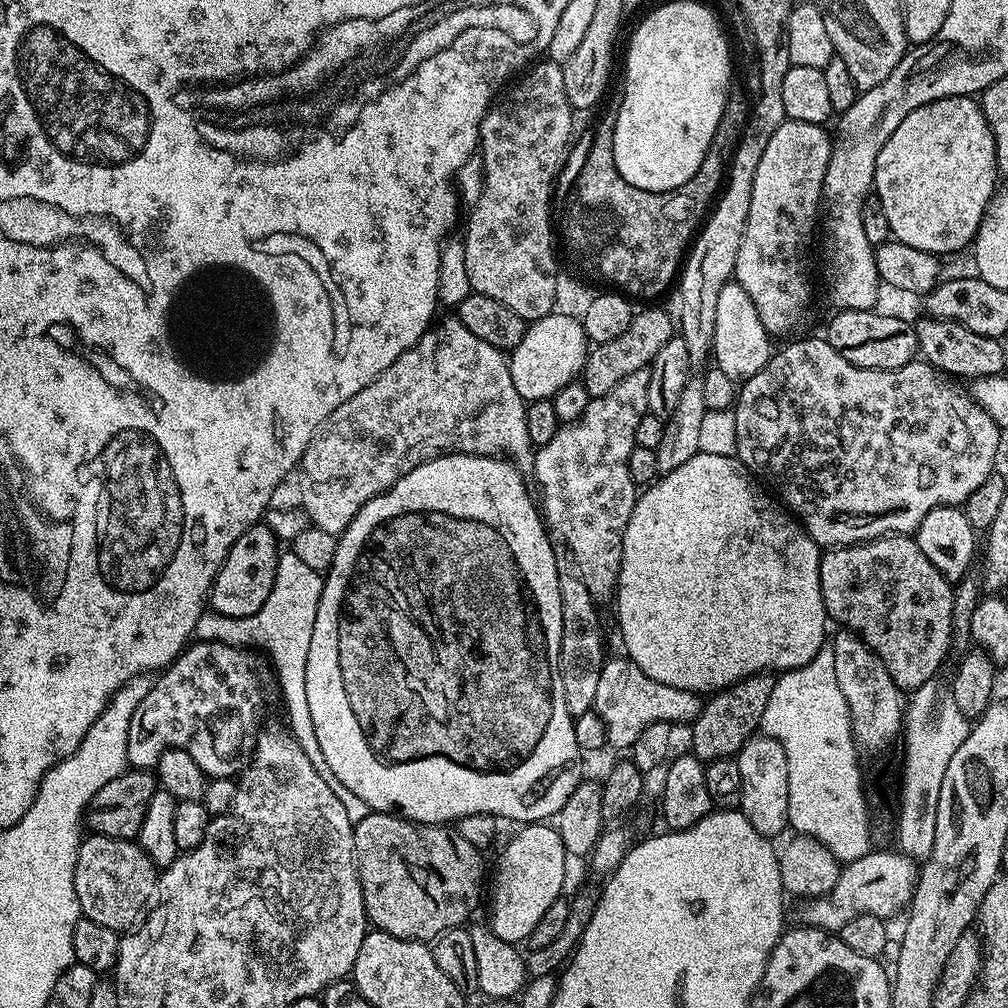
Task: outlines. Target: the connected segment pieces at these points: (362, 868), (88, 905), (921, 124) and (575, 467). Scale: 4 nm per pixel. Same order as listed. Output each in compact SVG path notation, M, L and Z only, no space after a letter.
M369 811L368 816L362 818L362 822L354 825L352 837L354 838L354 850L352 852L356 855L356 873L362 886L364 909L368 915L368 923L375 931L385 932L394 938L402 938L403 940L432 942L443 932L461 927L465 923L464 919L475 910L476 903L480 900L480 883L484 880L484 860L480 857L483 855L481 849L470 846L470 842L466 842L466 838L462 838L462 834L458 834L455 827L443 824L416 824L413 820L403 820L401 816L394 816L391 812Z
M88 834L80 841L78 862L74 866L74 890L80 903L80 915L83 919L98 922L118 934L123 934L141 919L142 913L149 907L156 891L158 869L152 859L144 853L136 840L115 840L109 836Z
M951 96L918 106L918 110L902 118L898 130L890 134L876 159L874 194L882 202L882 210L886 210L891 239L906 242L906 246L914 246L914 250L945 254L960 252L965 247L965 251L975 241L984 212L997 187L994 134L986 122L979 99L971 96Z
M651 367L634 370L634 374L630 374L630 378L622 378L622 382L614 386L614 390L591 397L586 410L582 410L582 418L578 418L573 424L561 426L554 438L550 438L550 442L539 445L534 452L531 475L536 476L536 484L540 487L538 507L545 525L572 557L582 582L586 584L586 590L596 602L613 599L620 577L622 538L630 522L630 514L634 514L638 495L638 485L630 478L628 459L637 447L635 435L638 422L649 413L651 373Z

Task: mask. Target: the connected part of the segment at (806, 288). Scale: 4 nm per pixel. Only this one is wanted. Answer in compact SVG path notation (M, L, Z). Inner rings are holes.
M784 119L782 126L774 130L766 151L762 153L762 159L758 161L758 170L754 173L754 182L750 190L750 210L746 218L746 226L742 234L742 246L738 246L738 258L736 259L735 283L750 294L750 302L754 302L754 310L758 310L758 318L762 318L762 326L766 326L769 337L784 336L800 320L800 315L812 304L812 280L808 277L808 264L804 259L808 256L808 243L812 240L812 231L818 228L818 217L822 212L822 197L824 194L824 179L826 178L826 166L830 162L832 153L832 136L827 127L811 124L810 122L798 122L797 120Z

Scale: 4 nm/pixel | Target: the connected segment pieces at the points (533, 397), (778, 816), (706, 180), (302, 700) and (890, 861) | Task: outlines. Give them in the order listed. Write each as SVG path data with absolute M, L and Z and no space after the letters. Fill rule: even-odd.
M552 313L533 321L524 332L522 342L512 349L508 361L510 376L518 394L527 403L549 400L556 396L563 386L573 383L582 373L590 351L590 342L585 334L583 323L576 318Z
M757 734L743 744L736 760L742 777L740 811L760 834L776 838L789 825L789 767L784 744L773 735Z
M609 87L606 93L606 99L603 101L602 108L608 113L601 118L597 124L594 124L596 131L596 148L592 148L592 156L588 156L588 164L584 164L584 172L580 175L580 180L576 180L576 184L572 184L572 192L568 192L568 196L564 196L564 200L560 200L560 221L554 225L554 228L564 228L564 244L558 249L559 255L568 263L567 271L572 276L579 278L585 282L591 282L595 285L599 281L605 282L605 289L611 290L615 282L623 285L623 295L634 298L641 296L644 302L648 302L651 296L656 296L659 292L664 292L668 288L668 283L677 279L678 273L682 268L682 261L685 259L686 253L698 231L703 225L706 217L709 215L710 209L713 207L714 201L717 199L718 193L721 191L722 185L726 180L726 160L716 160L716 156L706 154L706 158L702 158L702 166L698 166L696 176L690 178L690 182L686 182L680 188L675 188L669 192L647 192L646 190L638 190L634 186L630 186L630 182L626 182L626 178L622 178L622 174L618 174L618 170L614 166L614 154L612 153L612 135L614 134L614 126L616 125L616 111L622 106L623 91L619 87Z
M292 550L281 551L280 565L270 590L270 598L254 614L246 618L230 618L206 610L198 618L194 633L197 641L213 640L231 648L257 644L268 651L276 672L288 680L288 697L284 708L288 711L287 731L302 746L306 758L320 760L320 747L314 734L314 722L310 718L310 706L306 702L306 658L310 658L310 634L314 634L314 618L318 614L318 602L322 598L324 576L306 566Z
M870 850L862 858L847 861L840 869L838 882L834 890L825 896L814 896L805 899L796 908L796 916L801 925L809 928L820 928L823 932L839 934L842 926L859 916L877 916L887 921L888 916L896 916L905 911L912 902L918 875L917 861L902 851L876 852Z

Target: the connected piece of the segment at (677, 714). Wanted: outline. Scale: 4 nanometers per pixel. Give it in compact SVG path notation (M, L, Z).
M630 658L605 659L602 678L598 678L598 698L594 709L599 723L606 726L606 738L611 747L631 749L634 738L654 722L666 722L673 726L691 725L704 709L701 693L678 690L678 686L666 686L666 682L654 682Z

